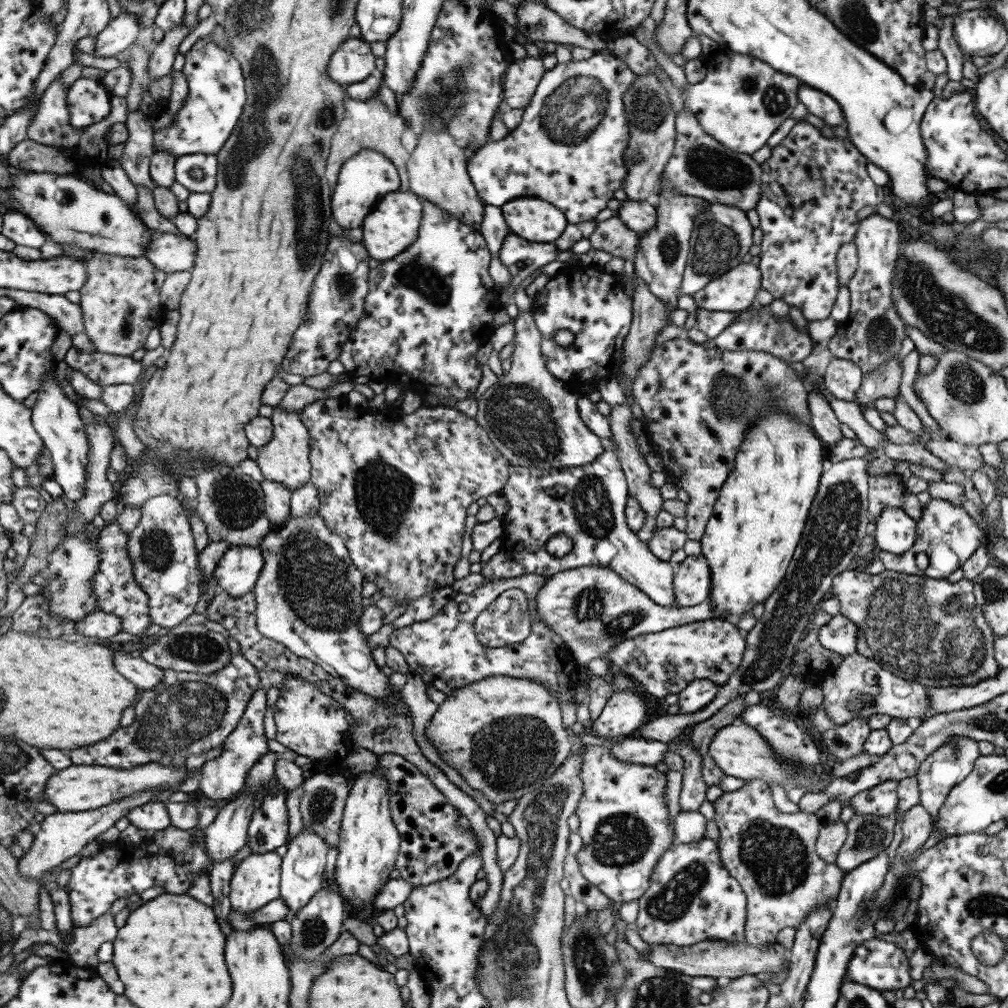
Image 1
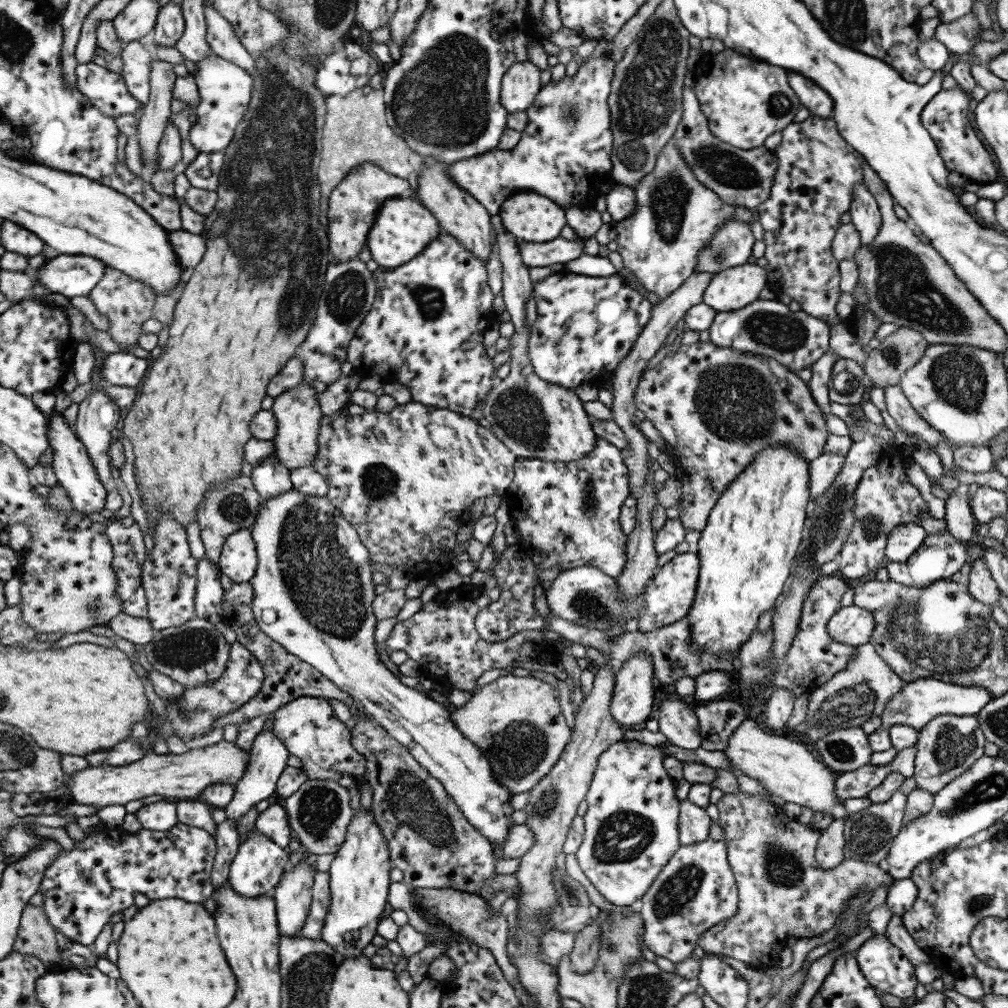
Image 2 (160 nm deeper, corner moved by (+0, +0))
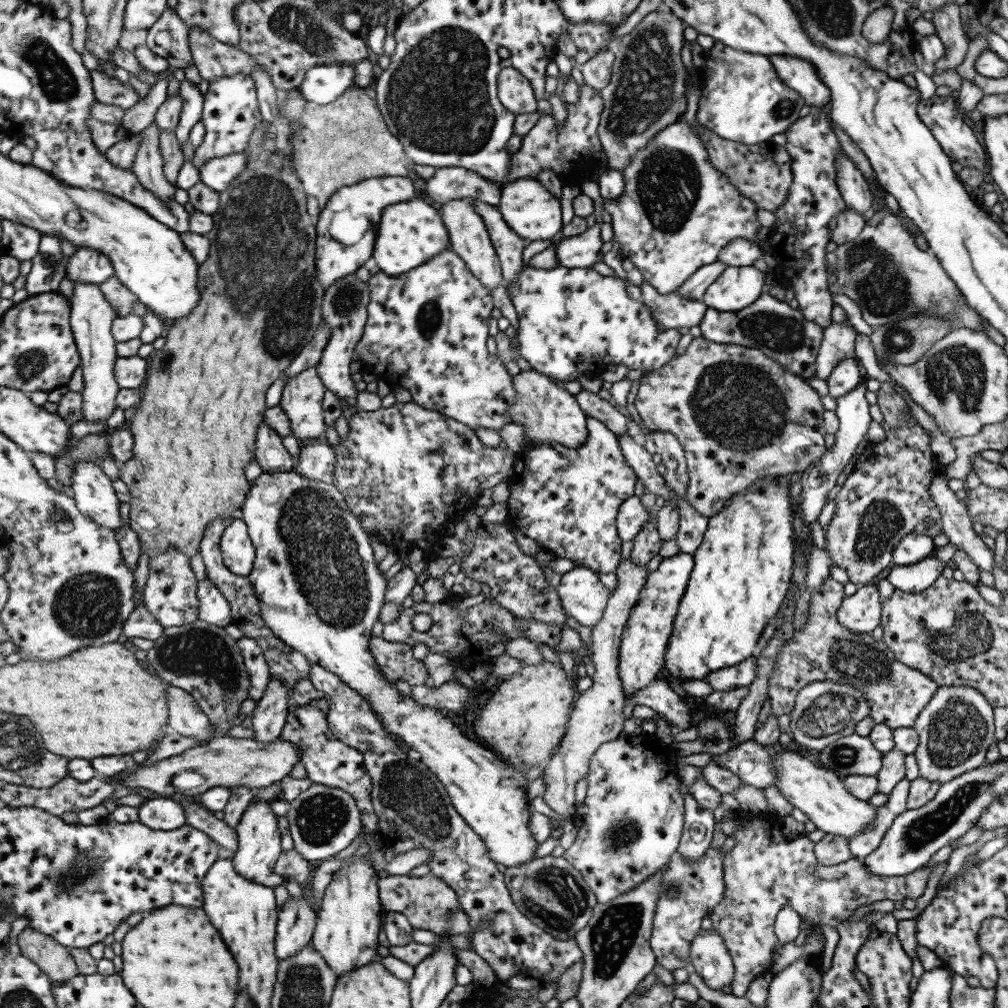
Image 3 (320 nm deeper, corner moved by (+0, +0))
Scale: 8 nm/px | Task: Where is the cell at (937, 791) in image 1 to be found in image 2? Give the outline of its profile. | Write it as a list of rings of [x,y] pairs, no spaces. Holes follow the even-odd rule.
[[[941,714],[918,730],[914,744],[914,771],[911,773],[917,787],[929,791],[932,796],[953,778],[969,769],[983,755],[985,738],[979,730],[975,715],[951,716]]]

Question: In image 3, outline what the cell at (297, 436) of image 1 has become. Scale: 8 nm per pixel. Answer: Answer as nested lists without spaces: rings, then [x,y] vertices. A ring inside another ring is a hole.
[[[311,367],[301,372],[296,377],[289,379],[283,387],[283,393],[280,405],[289,415],[292,429],[292,436],[297,438],[297,442],[301,446],[303,441],[316,440],[319,437],[325,437],[328,429],[323,418],[323,396],[325,396],[325,388],[323,379],[318,373],[317,367]]]

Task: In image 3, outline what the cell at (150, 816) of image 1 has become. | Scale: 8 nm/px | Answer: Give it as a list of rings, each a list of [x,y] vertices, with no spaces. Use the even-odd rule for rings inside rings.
[[[157,796],[140,806],[140,822],[153,830],[178,830],[188,825],[188,814],[180,801]]]

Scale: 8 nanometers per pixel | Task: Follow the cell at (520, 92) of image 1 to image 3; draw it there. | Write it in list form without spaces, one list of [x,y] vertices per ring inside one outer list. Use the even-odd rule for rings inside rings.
[[[503,67],[498,71],[496,89],[499,104],[510,113],[522,115],[536,111],[537,100],[529,81],[513,67]]]

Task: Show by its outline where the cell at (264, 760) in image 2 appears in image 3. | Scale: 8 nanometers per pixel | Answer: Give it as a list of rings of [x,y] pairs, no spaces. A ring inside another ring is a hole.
[[[272,677],[268,692],[254,709],[254,739],[264,743],[281,740],[291,705],[291,692],[285,683],[279,677]]]

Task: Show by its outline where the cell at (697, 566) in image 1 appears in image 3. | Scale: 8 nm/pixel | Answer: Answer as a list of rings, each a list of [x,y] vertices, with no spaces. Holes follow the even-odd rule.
[[[678,552],[673,556],[663,557],[652,572],[647,573],[645,582],[639,589],[635,604],[631,607],[630,618],[623,625],[618,648],[618,677],[624,700],[633,698],[637,690],[655,679],[659,668],[664,664],[664,652],[672,631],[672,624],[681,595],[693,566],[692,554]]]

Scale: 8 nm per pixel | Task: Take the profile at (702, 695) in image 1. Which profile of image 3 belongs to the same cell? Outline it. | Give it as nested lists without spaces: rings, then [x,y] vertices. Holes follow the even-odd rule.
[[[755,654],[734,665],[720,668],[708,674],[704,681],[713,691],[731,691],[749,687],[757,676],[757,657]]]

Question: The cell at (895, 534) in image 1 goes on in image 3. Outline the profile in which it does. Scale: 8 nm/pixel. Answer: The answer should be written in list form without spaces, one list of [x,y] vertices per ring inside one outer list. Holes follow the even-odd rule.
[[[915,531],[909,532],[893,548],[892,563],[897,566],[915,564],[929,556],[934,549],[932,538]]]

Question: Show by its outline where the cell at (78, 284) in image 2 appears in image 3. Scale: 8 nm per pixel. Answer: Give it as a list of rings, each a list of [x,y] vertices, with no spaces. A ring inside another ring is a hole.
[[[80,248],[67,267],[67,279],[72,284],[103,284],[116,276],[112,260],[93,248]]]

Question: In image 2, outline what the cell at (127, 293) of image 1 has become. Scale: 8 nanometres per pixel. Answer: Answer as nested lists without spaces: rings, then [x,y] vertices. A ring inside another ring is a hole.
[[[107,266],[100,285],[92,291],[89,297],[99,312],[110,320],[107,332],[111,333],[115,342],[121,344],[125,353],[129,353],[138,346],[140,336],[144,334],[144,322],[153,318],[155,295],[153,287],[149,287],[149,284],[133,279],[133,276],[129,276],[115,267]]]

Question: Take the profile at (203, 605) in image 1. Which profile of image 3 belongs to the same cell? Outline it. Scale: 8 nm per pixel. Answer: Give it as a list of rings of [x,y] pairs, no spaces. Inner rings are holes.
[[[205,577],[198,584],[198,597],[200,598],[200,618],[205,622],[223,628],[232,622],[230,602],[210,578]]]

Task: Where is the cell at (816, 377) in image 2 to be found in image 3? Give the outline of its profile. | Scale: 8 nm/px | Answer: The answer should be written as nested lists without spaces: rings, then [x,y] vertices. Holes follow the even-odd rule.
[[[829,323],[822,328],[822,345],[815,358],[814,376],[825,380],[841,360],[853,357],[854,340],[858,333],[846,323]]]

